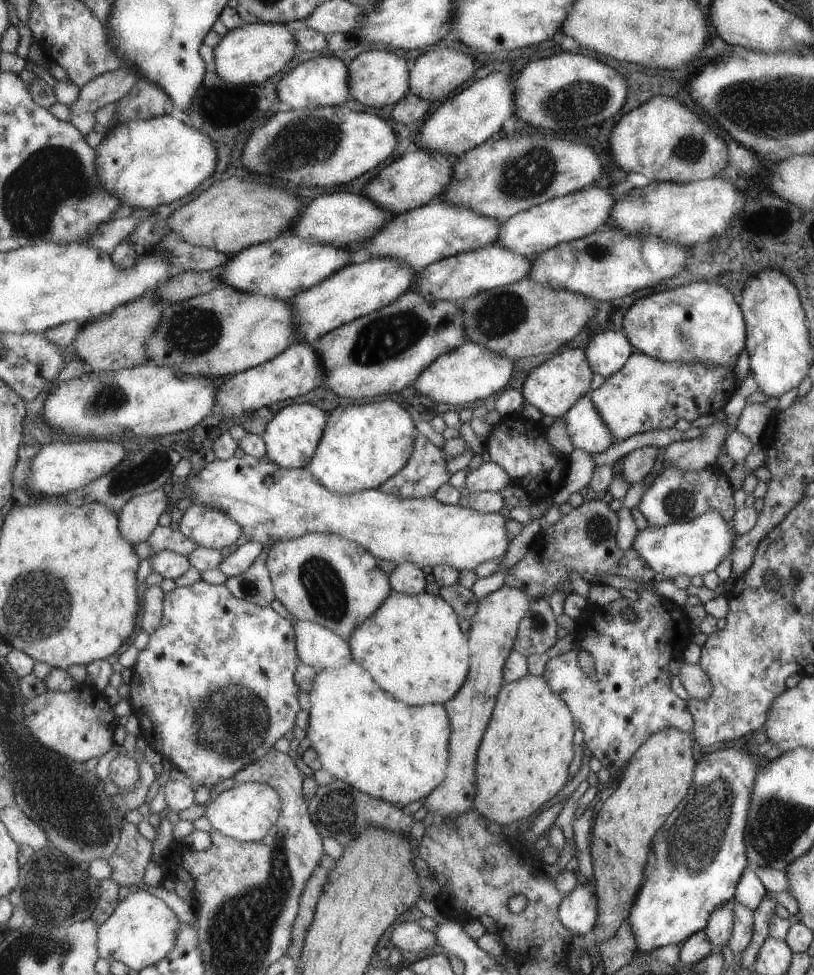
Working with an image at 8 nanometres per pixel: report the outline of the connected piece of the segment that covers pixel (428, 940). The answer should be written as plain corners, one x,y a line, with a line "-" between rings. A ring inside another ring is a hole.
406,921
397,925
390,936
391,946
409,952
427,950
427,948
431,948
435,942
437,942
435,933
421,928
417,921

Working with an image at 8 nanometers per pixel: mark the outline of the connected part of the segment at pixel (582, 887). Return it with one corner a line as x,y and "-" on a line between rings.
581,878
577,886
563,896
560,919
575,935
590,937
597,914
597,894

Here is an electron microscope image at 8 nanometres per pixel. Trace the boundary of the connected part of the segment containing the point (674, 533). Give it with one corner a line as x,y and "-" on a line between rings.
709,511
684,523
662,527
647,525
635,535
631,548
644,558
653,572
663,574
665,579
672,580
678,574
691,578
713,571
723,556
730,554
737,536
731,522
727,522
717,511

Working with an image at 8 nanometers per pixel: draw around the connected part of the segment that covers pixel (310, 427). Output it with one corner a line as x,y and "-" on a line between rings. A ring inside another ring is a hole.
293,403
286,406
271,420
263,436
268,446
267,455
282,467
289,467
290,469
307,467
313,460
319,443
322,442
328,419
328,413
310,403

